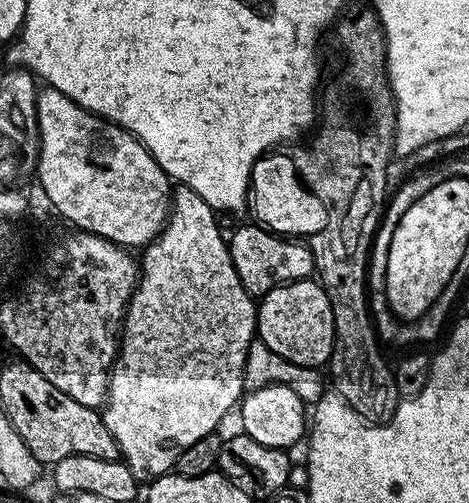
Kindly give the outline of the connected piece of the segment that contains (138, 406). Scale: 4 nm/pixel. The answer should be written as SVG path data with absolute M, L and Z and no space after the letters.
M177 184L172 191L172 207L168 220L164 222L164 230L143 250L144 261L142 257L138 265L136 289L132 293L132 299L124 314L122 340L116 354L116 362L112 364L112 372L108 379L108 400L102 406L102 416L110 435L114 435L114 439L118 443L121 458L127 464L138 467L141 478L155 479L173 472L178 455L182 455L182 451L186 451L186 447L194 447L194 443L198 443L198 439L213 436L217 432L216 428L219 427L220 420L231 409L233 412L237 408L246 389L244 368L246 367L246 355L257 336L256 311L258 305L252 294L246 291L246 287L242 287L242 279L238 279L238 271L232 262L232 252L228 249L225 234L224 237L220 234L220 225L216 222L216 217L218 218L217 210L212 209L210 203L206 203L206 199L202 199L202 195L198 195L198 191L194 191L189 185Z

